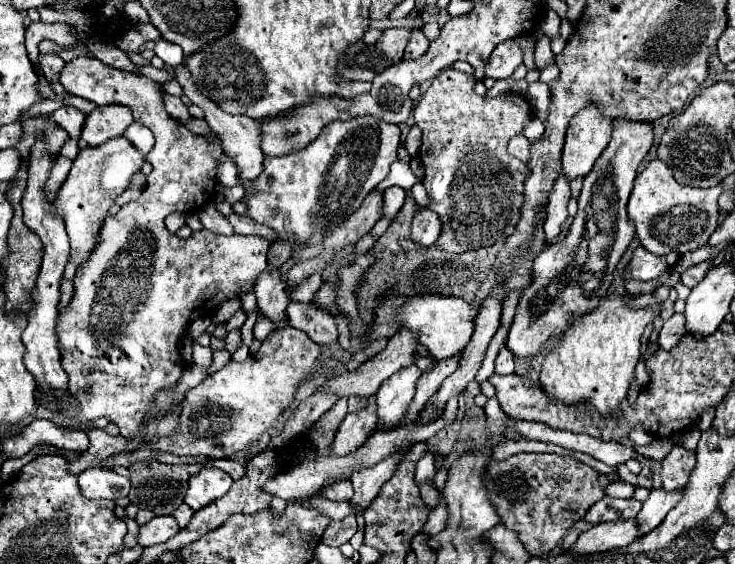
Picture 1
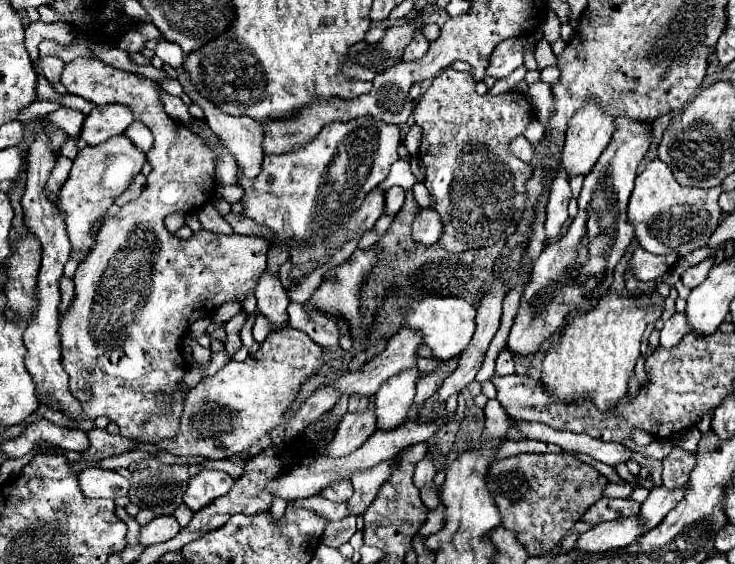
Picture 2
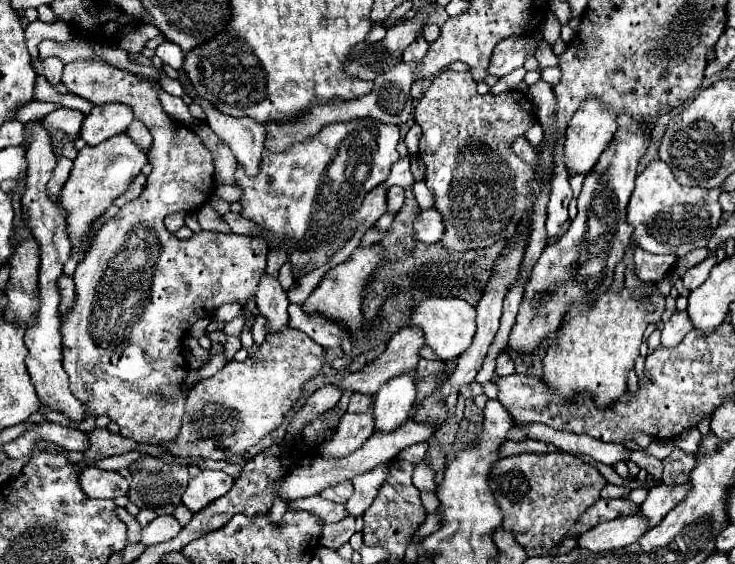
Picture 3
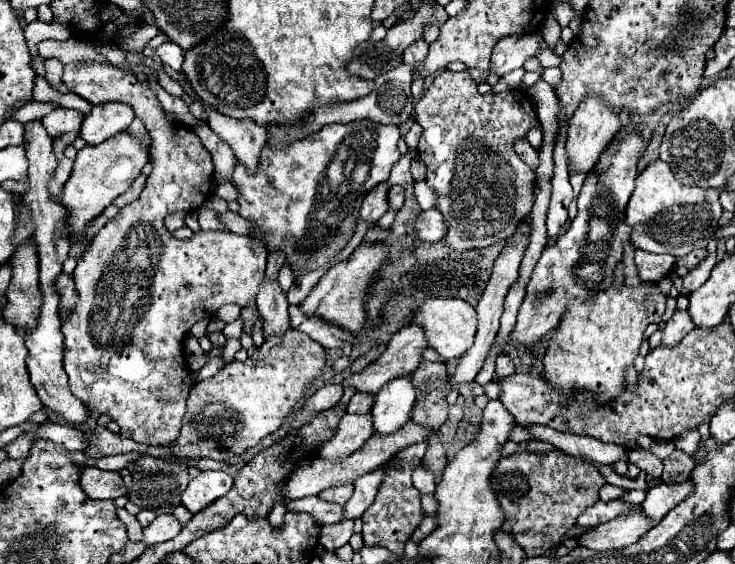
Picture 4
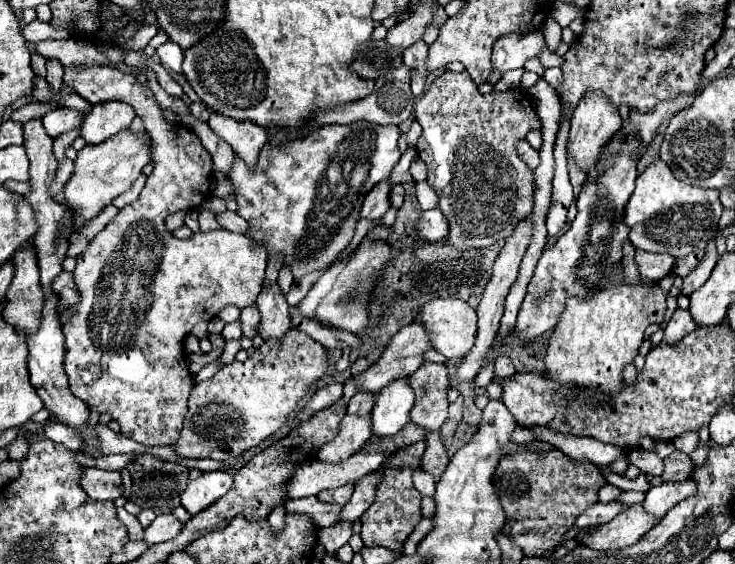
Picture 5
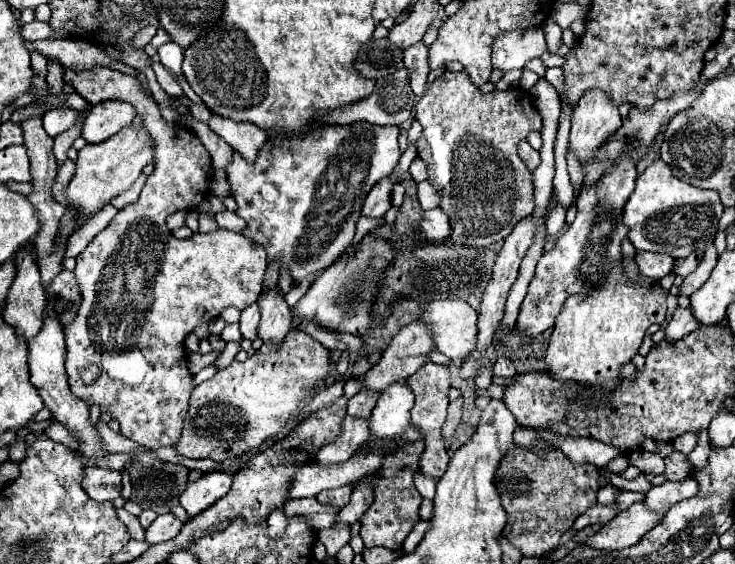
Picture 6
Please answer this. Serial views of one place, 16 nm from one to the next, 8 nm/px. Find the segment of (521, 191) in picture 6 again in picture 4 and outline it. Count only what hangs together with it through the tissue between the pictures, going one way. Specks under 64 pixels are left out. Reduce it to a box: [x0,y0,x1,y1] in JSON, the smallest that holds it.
[414,70,538,250]

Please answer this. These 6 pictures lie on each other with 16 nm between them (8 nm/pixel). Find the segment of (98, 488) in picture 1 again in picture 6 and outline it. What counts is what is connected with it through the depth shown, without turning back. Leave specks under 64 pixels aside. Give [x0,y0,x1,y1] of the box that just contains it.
[82,466,122,500]

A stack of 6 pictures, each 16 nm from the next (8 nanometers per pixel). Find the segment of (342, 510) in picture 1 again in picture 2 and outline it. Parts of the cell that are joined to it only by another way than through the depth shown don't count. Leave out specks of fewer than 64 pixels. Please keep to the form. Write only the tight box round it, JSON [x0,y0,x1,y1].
[296,496,350,520]

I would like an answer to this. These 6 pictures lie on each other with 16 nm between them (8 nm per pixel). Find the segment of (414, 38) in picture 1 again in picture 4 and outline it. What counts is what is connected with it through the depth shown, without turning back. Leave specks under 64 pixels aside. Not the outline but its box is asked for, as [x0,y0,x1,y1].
[402,38,428,66]

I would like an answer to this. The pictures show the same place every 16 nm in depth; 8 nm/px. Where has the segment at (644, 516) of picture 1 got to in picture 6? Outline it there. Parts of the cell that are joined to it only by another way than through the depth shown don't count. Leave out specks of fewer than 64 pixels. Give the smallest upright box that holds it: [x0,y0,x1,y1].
[646,476,696,516]

